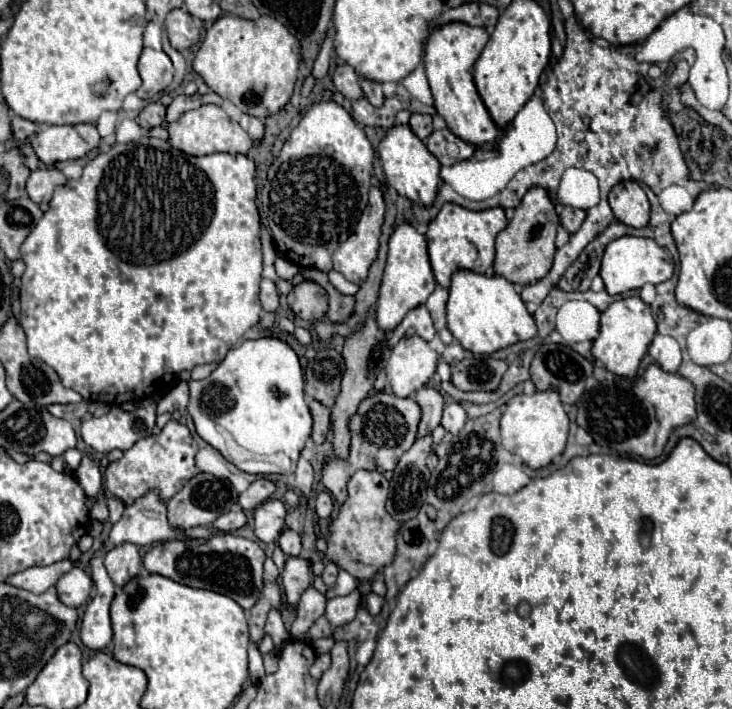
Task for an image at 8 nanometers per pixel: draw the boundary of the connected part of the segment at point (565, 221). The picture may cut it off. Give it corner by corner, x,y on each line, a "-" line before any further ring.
565,206
563,212
561,212
561,226
567,228
569,234
577,232
579,226
583,224
587,212
585,210
579,210
579,208
573,208
573,206

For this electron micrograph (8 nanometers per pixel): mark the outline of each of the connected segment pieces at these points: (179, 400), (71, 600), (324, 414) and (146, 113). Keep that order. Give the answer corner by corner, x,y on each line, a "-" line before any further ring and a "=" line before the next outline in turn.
181,380
173,390
169,390
157,404
157,414
165,414
165,412
175,412
175,410
185,410
189,400
189,388
187,382
=
73,566
67,574
63,574
57,582
57,594
59,594
59,600
67,606
75,606
79,608
81,604
87,602
89,598
89,592
93,588
93,580
91,576
79,568
79,566
=
307,396
305,400
307,400
307,406
311,408
311,414
313,414
313,434
311,434
311,438
313,438
315,444
323,444
323,440
325,440
329,428
331,428
331,412
329,412
329,408
325,408
321,402
317,402
311,396
=
151,102
139,112
139,116
135,120
145,130
149,130
153,126
161,126
165,122
165,106
161,102

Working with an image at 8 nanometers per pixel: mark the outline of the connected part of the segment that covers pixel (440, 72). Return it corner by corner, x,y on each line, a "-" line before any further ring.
449,22
449,24
433,26
423,44
425,74
435,98
437,112
445,118
449,130
455,136
475,146
495,142
501,136
501,130
493,124
487,108
483,106
481,96
477,94
473,76
471,76
473,62
481,54
487,40
489,40
489,34
485,28
469,26
465,22

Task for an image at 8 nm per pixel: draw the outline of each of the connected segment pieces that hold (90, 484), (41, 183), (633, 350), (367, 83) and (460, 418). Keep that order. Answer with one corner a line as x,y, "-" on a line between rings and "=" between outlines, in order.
87,450
81,452
81,456
83,456
81,464
75,470
77,480
79,480
79,484
81,484
81,488
85,490
87,496
97,496
99,490
103,488
103,478
101,478
101,472
99,472
99,464
=
39,168
39,170
31,172
31,176
27,180
27,194
33,202
47,206
47,202
53,196
55,186
59,186
63,182
67,182
67,178
57,168
=
629,296
625,300
613,302
607,310
601,312
601,332
593,340
591,354
601,360
609,372
625,378
635,378
639,362
647,354
647,346
651,344
655,332
657,326
651,308
639,296
=
359,78
359,84
361,84
361,90
365,94
365,98
373,104
373,106
381,106
383,104
383,90
381,90
381,84
379,82
373,82
373,80
367,80
367,78
=
451,402
451,404
445,406
441,424
445,426
447,432
459,434
459,430
465,426
465,422
467,422
467,412
465,412
465,408
459,402

